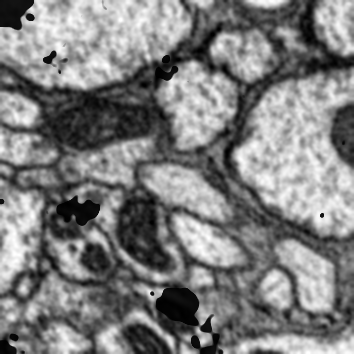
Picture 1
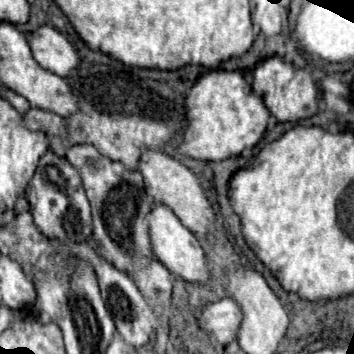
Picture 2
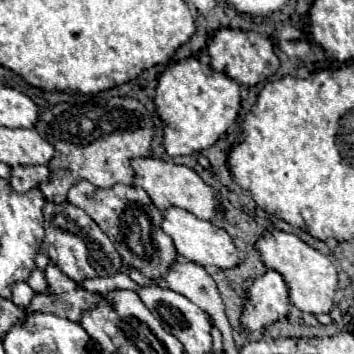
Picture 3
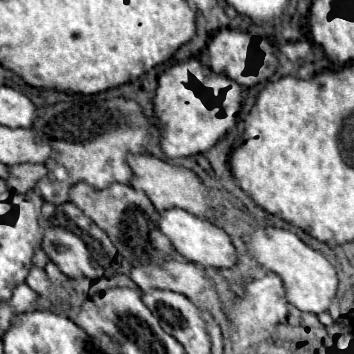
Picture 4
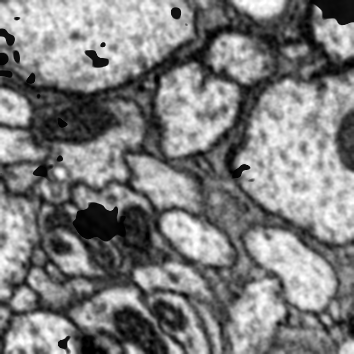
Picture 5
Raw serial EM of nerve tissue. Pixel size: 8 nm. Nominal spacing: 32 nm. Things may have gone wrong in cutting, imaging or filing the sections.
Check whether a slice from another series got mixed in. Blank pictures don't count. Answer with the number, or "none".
none

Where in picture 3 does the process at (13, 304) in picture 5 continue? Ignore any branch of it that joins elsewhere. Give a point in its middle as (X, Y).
(23, 294)

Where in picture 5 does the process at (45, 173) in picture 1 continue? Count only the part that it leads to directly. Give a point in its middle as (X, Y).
(20, 178)

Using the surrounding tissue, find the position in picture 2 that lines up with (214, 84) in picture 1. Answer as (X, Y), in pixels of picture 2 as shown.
(247, 106)

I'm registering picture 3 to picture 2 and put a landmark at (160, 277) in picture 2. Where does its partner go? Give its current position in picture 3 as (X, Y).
(200, 276)

